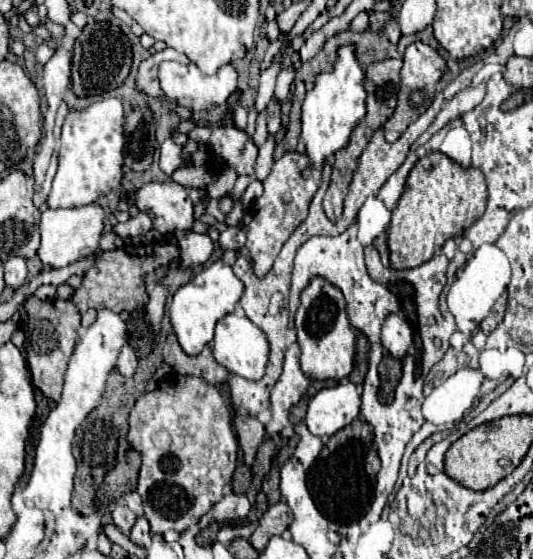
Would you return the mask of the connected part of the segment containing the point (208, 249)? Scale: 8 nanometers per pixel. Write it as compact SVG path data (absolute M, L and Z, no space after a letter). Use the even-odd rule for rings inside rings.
M190 229L178 235L178 249L180 249L180 267L194 269L210 259L214 243L206 233L196 233Z

